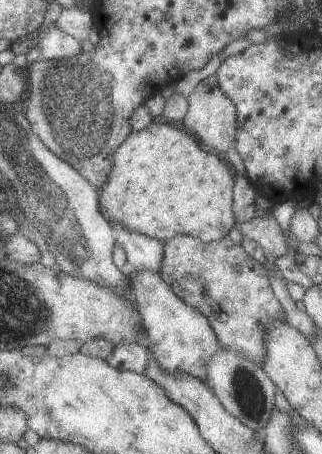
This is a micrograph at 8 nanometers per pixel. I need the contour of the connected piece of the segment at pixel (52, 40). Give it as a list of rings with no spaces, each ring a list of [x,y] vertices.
[[[56,25],[47,29],[45,38],[39,42],[39,47],[43,60],[62,60],[83,53],[80,41]]]

